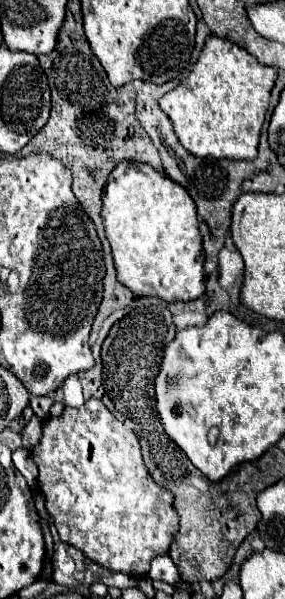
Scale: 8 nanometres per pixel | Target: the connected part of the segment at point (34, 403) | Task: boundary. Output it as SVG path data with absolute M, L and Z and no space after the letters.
M31 396L29 406L32 408L34 414L42 420L50 417L50 408L53 401L47 396Z

